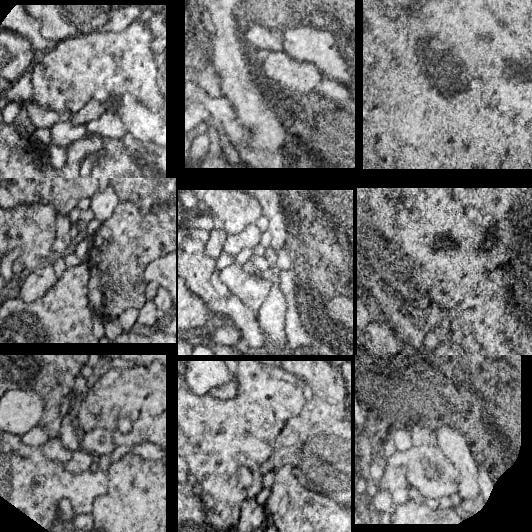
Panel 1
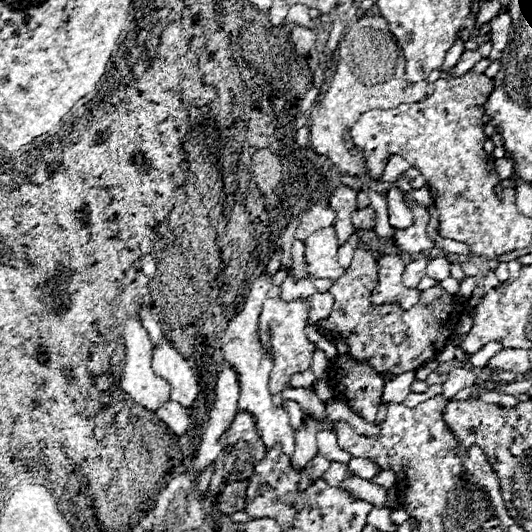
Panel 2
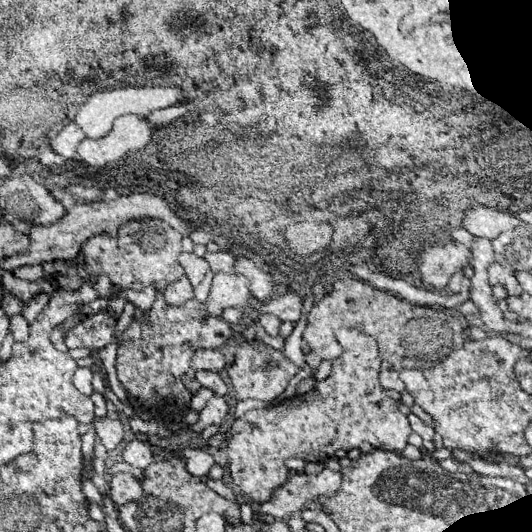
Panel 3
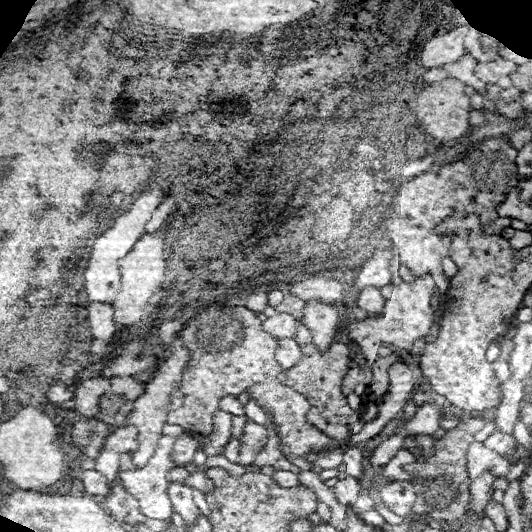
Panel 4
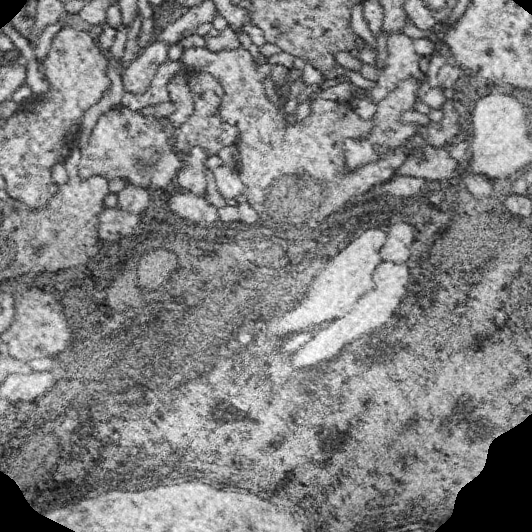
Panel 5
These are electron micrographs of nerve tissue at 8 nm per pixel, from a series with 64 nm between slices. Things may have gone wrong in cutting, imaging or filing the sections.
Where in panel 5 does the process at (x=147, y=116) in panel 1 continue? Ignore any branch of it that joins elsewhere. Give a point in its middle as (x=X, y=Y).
(x=402, y=61)

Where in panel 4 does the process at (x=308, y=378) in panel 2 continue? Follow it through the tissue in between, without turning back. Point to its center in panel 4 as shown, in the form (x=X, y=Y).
(x=231, y=404)

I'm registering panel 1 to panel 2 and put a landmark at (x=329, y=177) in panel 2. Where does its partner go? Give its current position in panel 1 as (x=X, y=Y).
(x=287, y=349)

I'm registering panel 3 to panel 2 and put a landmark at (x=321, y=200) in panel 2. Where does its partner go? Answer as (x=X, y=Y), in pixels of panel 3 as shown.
(x=281, y=286)

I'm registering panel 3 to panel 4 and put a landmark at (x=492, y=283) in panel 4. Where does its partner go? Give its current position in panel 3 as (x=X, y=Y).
(x=346, y=417)

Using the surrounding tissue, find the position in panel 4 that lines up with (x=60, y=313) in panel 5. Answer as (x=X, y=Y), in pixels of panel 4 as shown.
(x=421, y=132)

